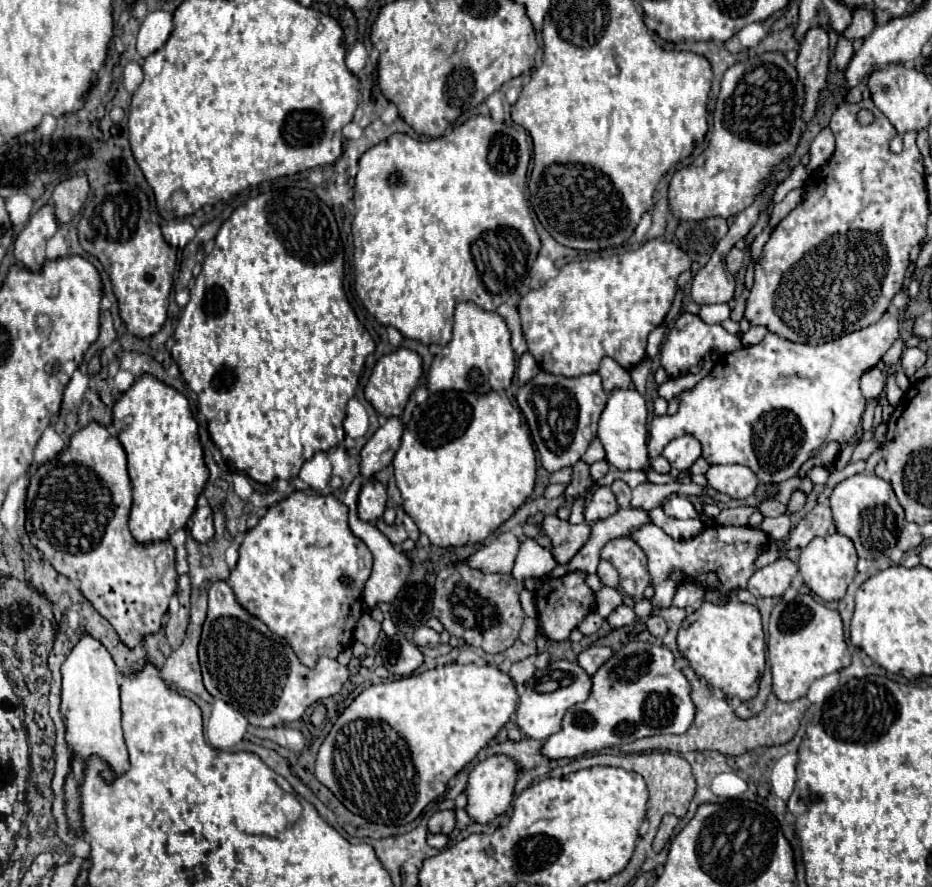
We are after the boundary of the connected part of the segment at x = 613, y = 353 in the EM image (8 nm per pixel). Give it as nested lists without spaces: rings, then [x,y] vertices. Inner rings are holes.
[[[652,239],[640,249],[626,251],[622,255],[564,265],[558,277],[550,279],[540,289],[532,289],[518,303],[522,331],[530,355],[536,359],[540,369],[562,377],[596,373],[602,357],[612,357],[628,371],[634,369],[642,363],[642,359],[646,359],[646,339],[652,329],[662,325],[678,289],[676,281],[686,269],[690,269],[690,257],[672,241],[664,243],[658,239]]]

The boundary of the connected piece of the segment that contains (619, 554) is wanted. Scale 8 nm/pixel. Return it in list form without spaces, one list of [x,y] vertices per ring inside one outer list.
[[[614,539],[602,549],[602,559],[610,561],[618,569],[620,589],[640,601],[644,597],[644,589],[650,585],[646,553],[630,539]]]

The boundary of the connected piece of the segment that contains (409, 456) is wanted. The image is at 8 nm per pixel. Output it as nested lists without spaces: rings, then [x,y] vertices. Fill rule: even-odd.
[[[444,391],[444,393],[432,393],[428,397],[426,403],[418,405],[408,421],[408,425],[404,427],[404,435],[402,435],[402,443],[400,449],[394,455],[394,479],[396,485],[402,493],[402,501],[404,501],[404,511],[412,517],[412,521],[418,525],[420,533],[424,533],[432,545],[436,547],[464,547],[464,545],[478,545],[484,543],[486,537],[498,529],[504,521],[508,521],[514,511],[518,507],[522,507],[526,503],[526,499],[532,495],[534,491],[534,481],[536,481],[536,453],[530,441],[530,431],[528,425],[522,421],[522,415],[516,407],[512,407],[512,403],[506,397],[500,397],[496,391],[490,391],[488,395],[472,395],[472,393],[464,393],[464,391]]]

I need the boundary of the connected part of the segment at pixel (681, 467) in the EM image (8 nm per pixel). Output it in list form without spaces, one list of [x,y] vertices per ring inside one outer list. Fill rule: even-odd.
[[[684,435],[670,441],[662,451],[662,455],[670,461],[672,467],[676,467],[678,471],[686,471],[702,455],[702,445],[700,441],[696,441],[696,437]]]

